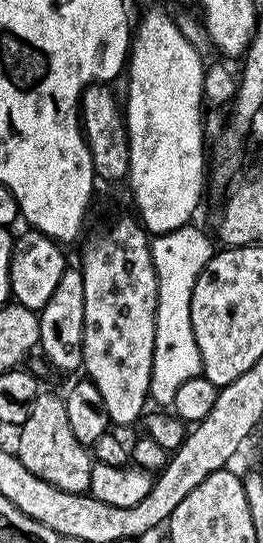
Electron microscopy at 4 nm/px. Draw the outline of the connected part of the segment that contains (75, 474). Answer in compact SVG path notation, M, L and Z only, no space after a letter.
M39 394L32 402L29 416L18 429L19 461L37 478L45 478L53 486L66 492L87 492L91 486L92 453L88 445L77 442L73 429L69 426L69 418L65 418L64 397L45 396Z

